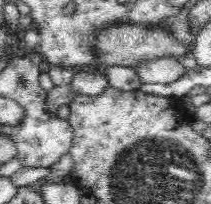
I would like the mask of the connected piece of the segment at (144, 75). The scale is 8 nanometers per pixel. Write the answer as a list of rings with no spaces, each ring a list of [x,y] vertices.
[[[177,58],[158,59],[137,66],[141,82],[151,84],[173,84],[189,72],[189,68]]]

